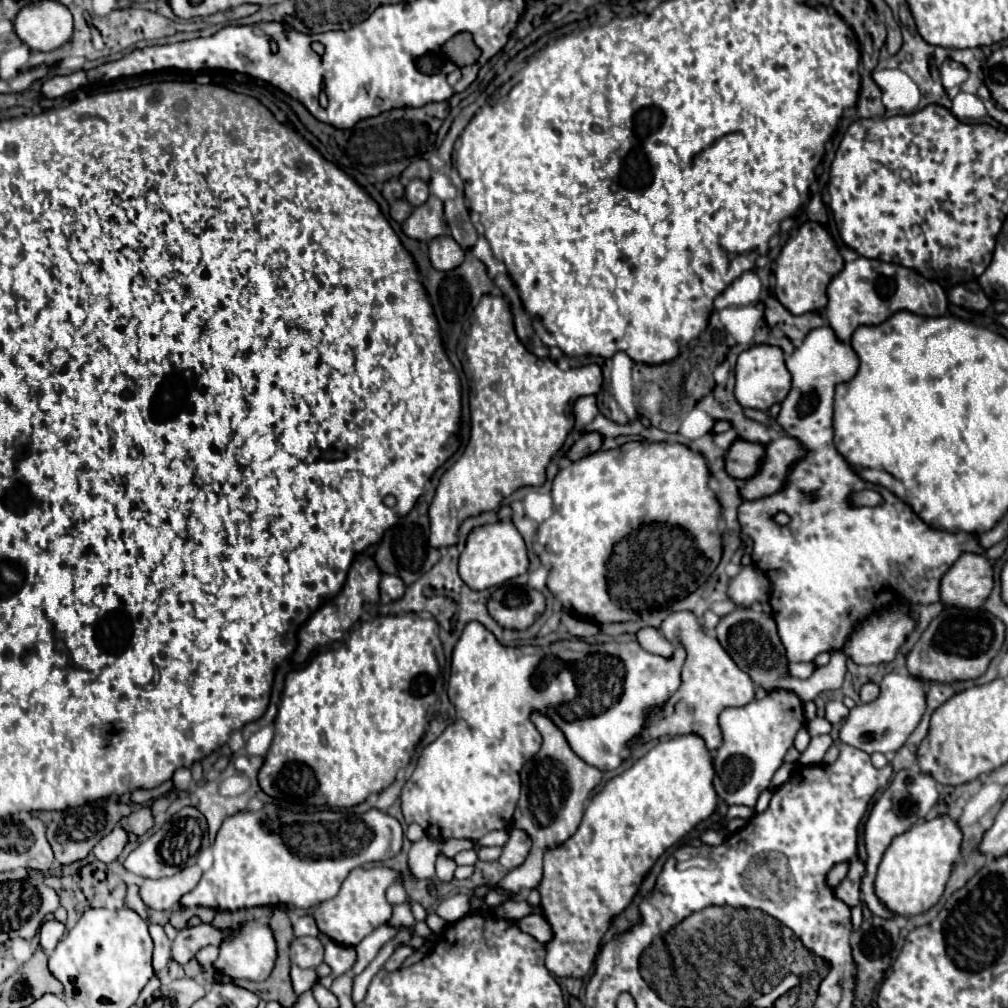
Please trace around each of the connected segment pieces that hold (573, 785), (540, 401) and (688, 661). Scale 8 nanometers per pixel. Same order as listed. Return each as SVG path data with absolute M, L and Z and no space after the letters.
M533 714L531 716L535 728L543 736L543 746L535 758L531 758L523 772L521 772L521 798L517 802L517 812L513 816L513 824L517 828L523 828L531 840L533 848L527 856L527 860L511 870L507 878L503 878L501 886L511 892L521 892L523 888L535 888L543 876L543 854L551 848L557 848L563 844L579 826L583 816L583 804L589 796L589 792L601 782L603 772L587 772L587 764L569 748L563 732L545 716Z
M483 296L479 306L475 308L473 312L473 318L471 318L471 326L469 326L469 332L463 336L461 340L461 346L463 352L465 352L465 372L467 376L471 378L471 440L467 444L467 448L463 450L461 458L441 476L441 482L435 490L435 498L431 502L431 534L429 534L429 544L433 548L443 548L443 546L453 546L459 542L459 526L463 520L471 518L471 516L479 516L483 512L491 512L495 510L503 498L511 496L515 490L523 488L523 486L541 486L545 482L545 468L549 464L549 460L553 458L553 454L563 446L567 434L573 430L573 424L575 424L575 416L573 416L573 404L579 396L587 396L587 394L597 394L601 390L601 384L603 384L603 372L601 372L601 366L599 364L589 364L589 366L583 366L583 368L568 368L566 362L566 369L562 367L565 360L552 361L549 358L537 358L535 354L531 354L523 342L517 338L515 334L515 326L513 326L513 316L511 316L511 310L509 306L503 302L503 298L499 296Z
M673 612L661 624L663 636L671 642L679 642L685 652L685 664L681 672L681 686L677 692L667 700L667 704L645 716L645 726L639 736L629 740L629 746L639 746L649 740L657 740L661 736L683 736L683 734L697 734L703 738L709 750L721 746L721 730L717 724L717 716L721 710L731 706L745 706L755 698L755 684L751 678L737 668L725 648L713 636L705 634L691 612Z

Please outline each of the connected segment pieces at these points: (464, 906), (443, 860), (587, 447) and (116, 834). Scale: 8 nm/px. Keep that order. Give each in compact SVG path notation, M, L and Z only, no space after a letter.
M457 894L453 898L447 898L439 904L439 916L449 922L449 924L455 924L459 922L463 916L469 914L469 898L471 896L465 896L465 894Z
M437 854L437 862L435 862L435 868L437 868L437 878L441 882L449 882L453 878L453 872L457 868L457 864L453 860L447 860L447 856L439 856Z
M583 436L581 440L575 442L575 450L571 448L571 450L567 452L567 458L575 462L575 460L587 456L587 454L593 454L593 452L597 452L597 450L601 448L601 442L603 442L601 436Z
M115 826L111 834L107 834L95 848L93 854L101 862L113 862L123 852L123 846L127 844L127 832L121 826Z

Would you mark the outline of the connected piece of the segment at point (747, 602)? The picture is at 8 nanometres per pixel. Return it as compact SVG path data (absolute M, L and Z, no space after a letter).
M743 566L741 572L729 582L727 596L737 606L751 606L755 602L767 602L771 594L771 584L763 572L753 566Z

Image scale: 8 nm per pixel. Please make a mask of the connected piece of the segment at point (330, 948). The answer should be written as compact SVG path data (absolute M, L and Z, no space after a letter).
M329 942L329 944L325 946L325 962L327 962L329 968L331 968L331 976L321 978L319 984L323 984L323 986L329 988L331 982L333 982L337 976L341 976L341 974L345 974L345 972L351 970L351 966L355 964L355 958L357 958L357 956L355 956L355 948Z

